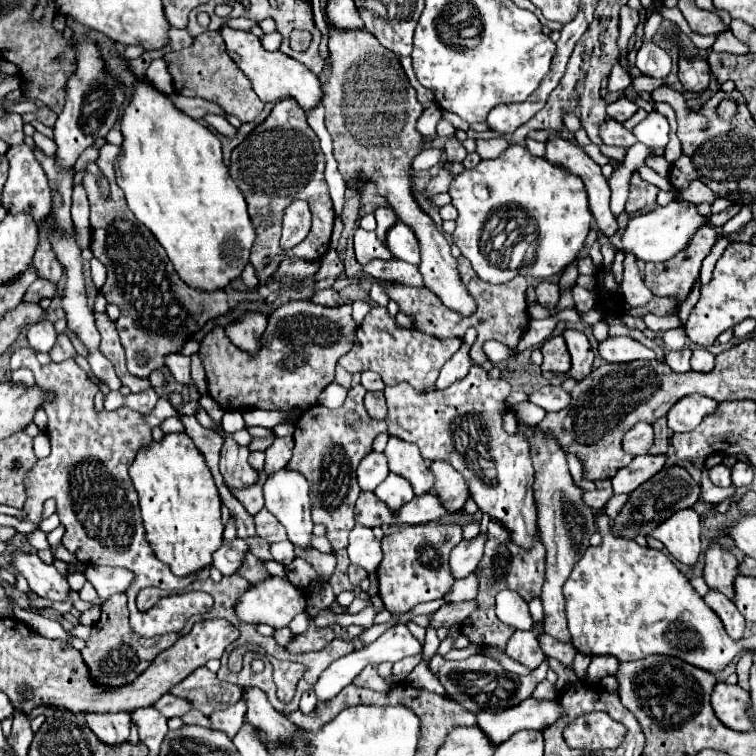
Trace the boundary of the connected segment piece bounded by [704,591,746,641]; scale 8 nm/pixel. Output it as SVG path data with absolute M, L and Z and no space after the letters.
M708 591L708 595L704 597L706 605L720 617L720 621L724 623L724 629L726 633L738 641L742 639L742 633L744 633L744 627L746 627L746 621L742 619L742 613L734 607L734 603L730 599L726 599L722 593L718 591Z

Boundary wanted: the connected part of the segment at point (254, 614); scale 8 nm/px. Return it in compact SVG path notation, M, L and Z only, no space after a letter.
M268 577L266 581L252 585L238 605L236 613L242 621L266 623L274 629L288 627L294 615L306 609L306 595L296 589L288 579Z

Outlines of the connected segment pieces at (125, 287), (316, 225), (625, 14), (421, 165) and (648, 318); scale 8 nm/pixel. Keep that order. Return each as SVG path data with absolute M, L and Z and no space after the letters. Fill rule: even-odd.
M106 143L100 147L100 157L96 165L102 175L108 179L110 193L104 195L98 187L98 179L90 173L84 177L84 187L90 201L90 227L92 227L92 253L98 261L102 261L108 269L108 279L100 293L108 303L116 303L120 307L120 317L116 321L116 329L122 339L122 347L126 349L128 371L136 377L148 377L154 369L164 367L164 357L170 353L180 353L182 345L200 331L210 319L218 315L226 315L230 311L226 303L224 291L196 291L190 289L174 271L166 251L160 247L156 237L134 219L134 213L128 209L122 189L114 177L114 161L120 155L118 145ZM142 349L148 353L148 365L140 367L134 361L134 353Z
M294 99L278 101L272 113L232 151L230 175L248 203L248 213L256 229L256 243L252 247L250 263L254 265L256 277L262 281L262 285L274 275L278 263L286 257L298 257L306 261L324 257L330 247L334 225L332 199L324 181L324 153L320 149L320 139L310 129L302 107ZM296 199L302 199L310 205L312 229L300 245L284 251L280 247L282 215L284 209ZM268 255L272 255L272 261L270 265L264 265L264 259Z
M628 5L622 7L622 11L620 11L620 39L618 39L618 45L622 47L622 57L626 57L628 41L634 35L638 23L640 23L640 15L634 9L630 9Z
M428 147L428 149L424 149L422 153L416 155L416 159L412 161L412 169L414 171L428 170L430 167L434 167L434 165L440 163L440 155L442 155L440 149Z
M644 315L642 317L644 319L644 323L646 323L646 327L650 327L652 331L668 331L668 329L676 329L676 327L680 327L680 319L674 315L674 317L670 317L670 319L666 319L666 317L656 317L656 315Z

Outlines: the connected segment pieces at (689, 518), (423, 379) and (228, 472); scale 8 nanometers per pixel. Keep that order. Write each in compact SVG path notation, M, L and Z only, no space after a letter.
M684 509L666 519L652 531L652 537L662 541L668 553L684 563L694 565L700 557L700 515L694 509Z
M374 305L356 331L352 351L340 359L340 365L348 373L362 373L370 369L380 373L386 385L396 385L406 381L416 391L422 391L424 387L436 383L442 365L460 349L460 345L462 345L460 339L446 339L446 341L434 339L418 329L402 329L398 327L398 323L394 331L394 317L388 313L388 309Z
M232 437L224 439L220 451L220 473L230 489L244 489L256 483L258 473L248 465L250 449L238 445Z

